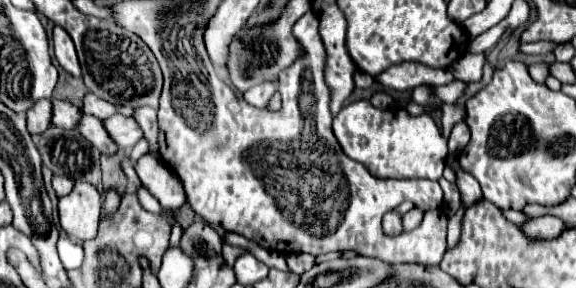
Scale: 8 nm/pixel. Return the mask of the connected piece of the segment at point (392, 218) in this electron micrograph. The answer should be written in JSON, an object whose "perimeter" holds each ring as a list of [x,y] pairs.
{"perimeter":[[[389,211],[383,217],[383,231],[385,235],[399,235],[401,233],[401,215],[397,215],[395,211]]]}

